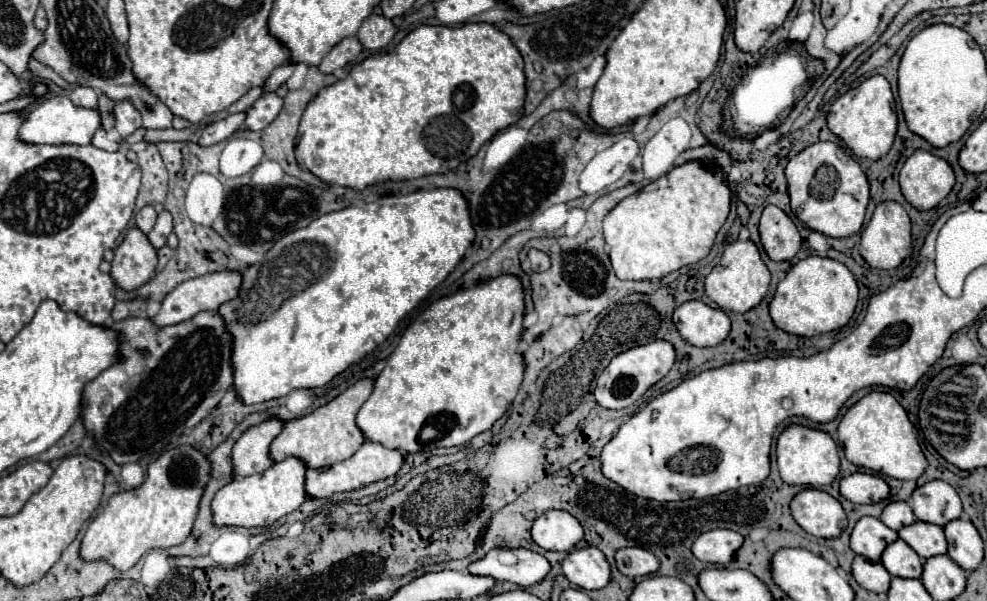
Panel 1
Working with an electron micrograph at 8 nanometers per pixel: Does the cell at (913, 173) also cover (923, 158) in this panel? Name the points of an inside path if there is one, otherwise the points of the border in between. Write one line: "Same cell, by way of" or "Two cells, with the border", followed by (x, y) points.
Same cell, by way of (919, 167)

